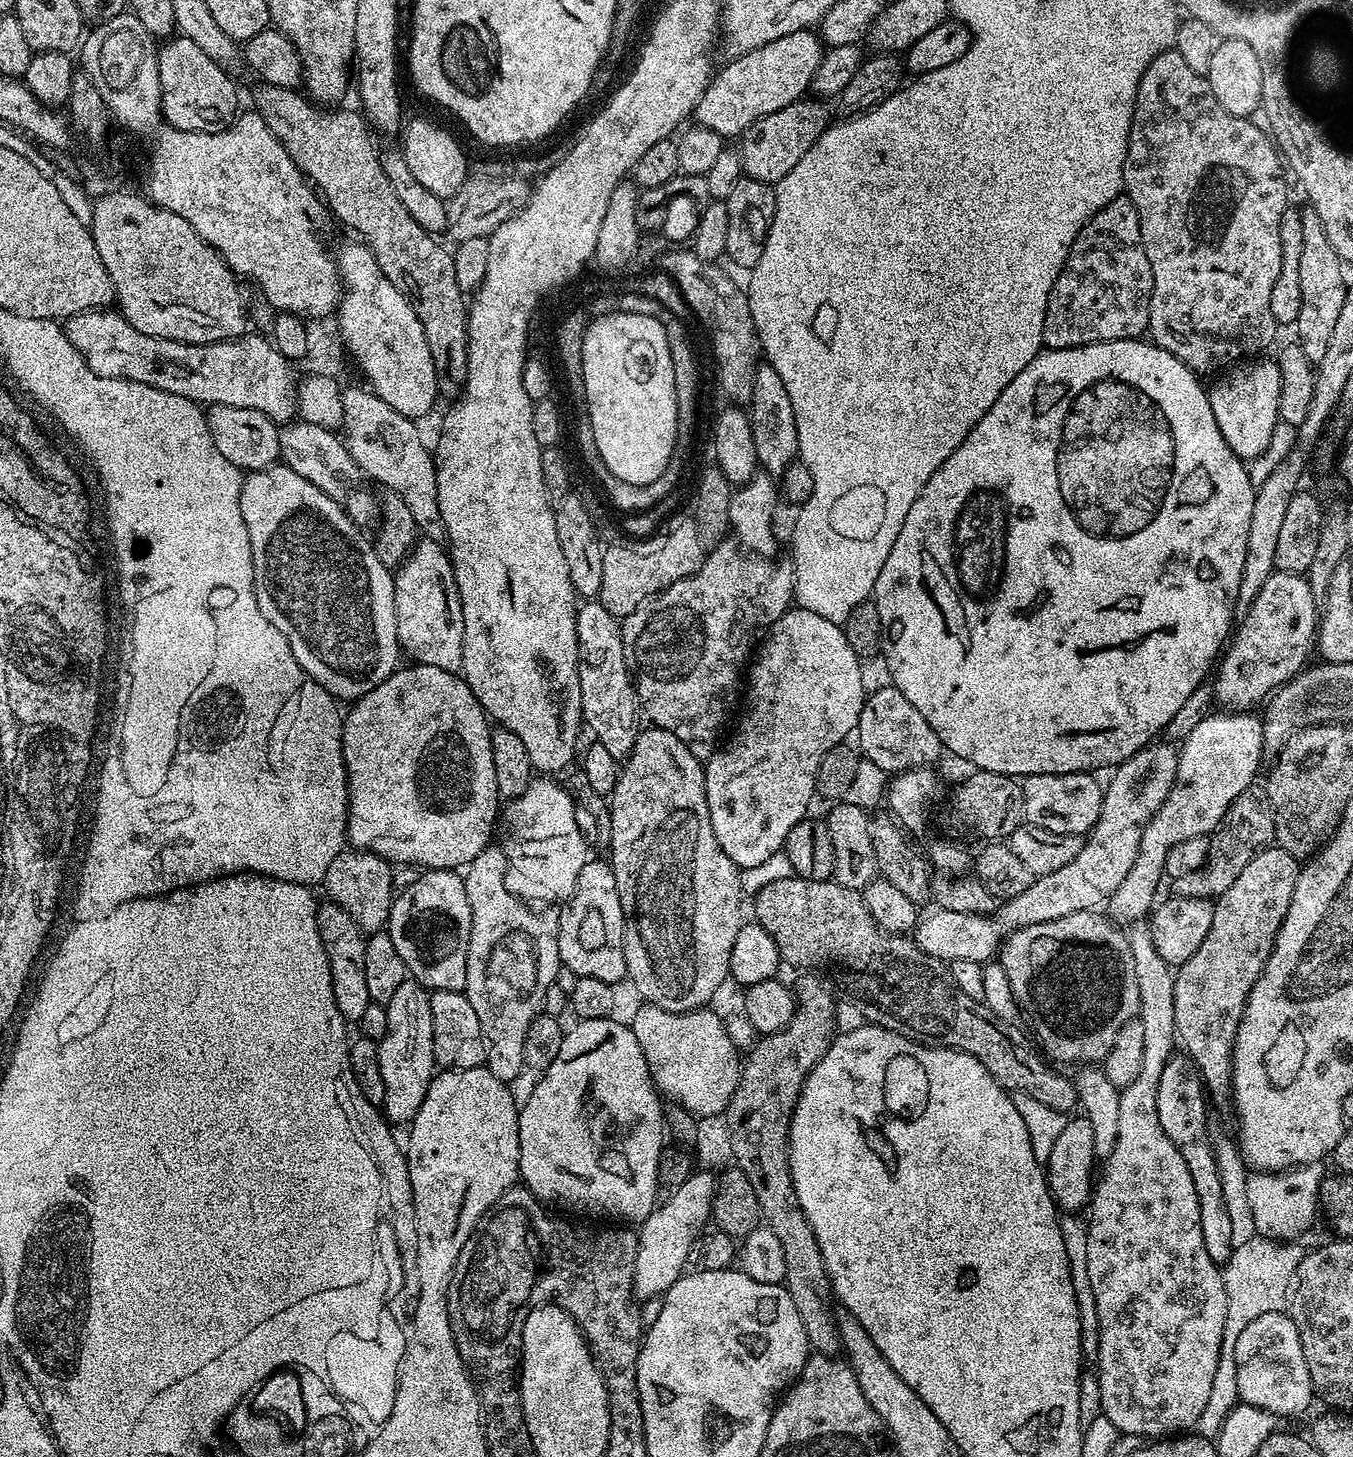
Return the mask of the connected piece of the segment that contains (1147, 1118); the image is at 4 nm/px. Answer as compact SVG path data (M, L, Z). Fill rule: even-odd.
M1136 922L1131 925L1128 932L1128 941L1130 942L1132 953L1134 954L1134 972L1138 974L1138 988L1140 990L1140 1015L1138 1017L1140 1025L1142 1026L1142 1034L1146 1041L1146 1050L1142 1052L1142 1070L1138 1070L1138 1078L1134 1078L1134 1082L1130 1082L1130 1086L1126 1086L1120 1093L1120 1110L1118 1112L1118 1134L1116 1144L1113 1146L1110 1154L1107 1155L1107 1164L1104 1168L1104 1177L1097 1179L1094 1184L1094 1191L1090 1201L1090 1213L1092 1217L1087 1217L1086 1223L1088 1226L1088 1246L1086 1255L1090 1261L1090 1286L1094 1286L1094 1302L1098 1302L1098 1326L1100 1327L1100 1351L1098 1353L1098 1361L1100 1360L1100 1368L1098 1367L1098 1375L1100 1377L1100 1385L1102 1386L1102 1415L1110 1418L1110 1422L1114 1422L1117 1433L1123 1435L1136 1435L1141 1438L1172 1438L1177 1434L1187 1433L1189 1430L1195 1429L1199 1422L1200 1415L1206 1408L1206 1404L1210 1399L1210 1392L1214 1385L1215 1371L1218 1370L1220 1347L1223 1344L1223 1327L1226 1326L1227 1318L1227 1292L1224 1285L1224 1274L1221 1265L1217 1261L1210 1258L1210 1254L1206 1254L1206 1242L1202 1240L1202 1214L1198 1206L1198 1194L1194 1188L1194 1178L1190 1178L1190 1170L1186 1170L1186 1158L1182 1158L1182 1154L1178 1150L1178 1146L1174 1146L1174 1142L1170 1142L1170 1138L1166 1134L1166 1130L1162 1130L1162 1122L1158 1122L1158 1084L1162 1078L1162 1072L1166 1070L1168 1060L1171 1060L1178 1048L1178 1037L1176 1035L1176 1023L1174 1022L1174 982L1176 981L1176 972L1173 965L1167 964L1162 958L1162 954L1158 954L1158 950L1154 946L1154 938L1152 937L1151 927L1144 922Z

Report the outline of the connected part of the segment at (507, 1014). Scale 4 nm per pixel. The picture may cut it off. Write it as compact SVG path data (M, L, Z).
M489 846L478 854L478 858L466 865L463 873L466 886L466 898L470 898L470 946L466 954L466 986L464 995L470 1006L474 1006L474 1014L478 1014L478 1022L482 1022L484 1038L488 1042L488 1059L486 1066L492 1073L505 1082L525 1071L524 1051L526 1050L526 1034L530 1030L530 1022L544 1011L546 990L561 979L562 965L558 948L559 919L555 915L540 917L532 908L527 908L514 893L508 889L510 865L504 849Z

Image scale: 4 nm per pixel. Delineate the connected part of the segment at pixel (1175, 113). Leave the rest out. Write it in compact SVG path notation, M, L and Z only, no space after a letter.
M1174 50L1159 52L1150 62L1150 66L1146 66L1136 88L1136 105L1128 135L1128 153L1124 159L1123 191L1138 210L1142 246L1146 250L1146 258L1150 258L1150 270L1154 274L1152 301L1148 311L1148 332L1155 343L1177 356L1187 368L1197 374L1212 372L1220 367L1223 369L1245 358L1255 357L1252 355L1262 351L1276 336L1278 325L1274 314L1270 314L1270 290L1274 290L1274 282L1278 282L1278 270L1282 270L1280 223L1282 214L1290 208L1288 184L1284 181L1283 172L1286 172L1286 168L1271 135L1258 130L1249 118L1235 117L1234 114L1227 113L1218 104L1217 98L1214 98L1207 76L1200 76L1190 70L1182 54Z

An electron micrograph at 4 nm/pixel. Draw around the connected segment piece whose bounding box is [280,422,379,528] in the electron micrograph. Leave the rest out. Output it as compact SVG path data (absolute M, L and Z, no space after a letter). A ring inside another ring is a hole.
M289 422L280 428L280 454L283 463L302 474L302 478L306 478L312 485L318 486L328 497L343 503L347 515L359 527L366 528L366 525L373 525L379 517L379 501L374 492L363 492L359 487L364 473L350 453L344 456L347 449L343 439L331 428L303 422Z

